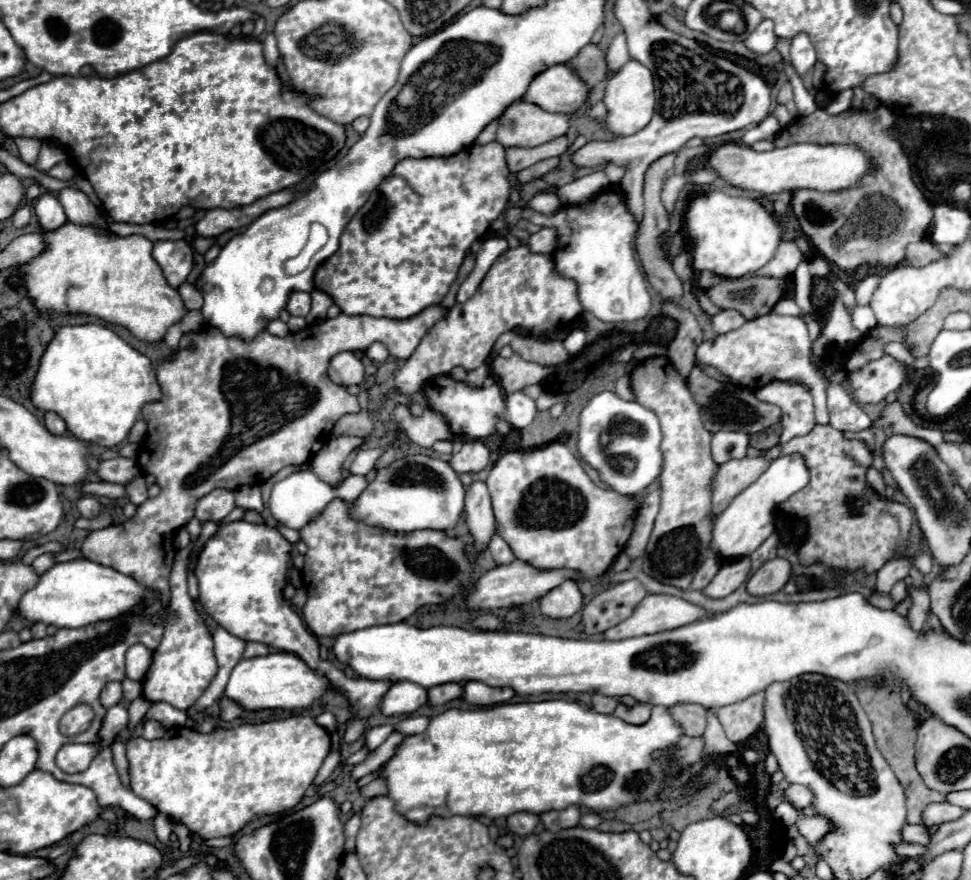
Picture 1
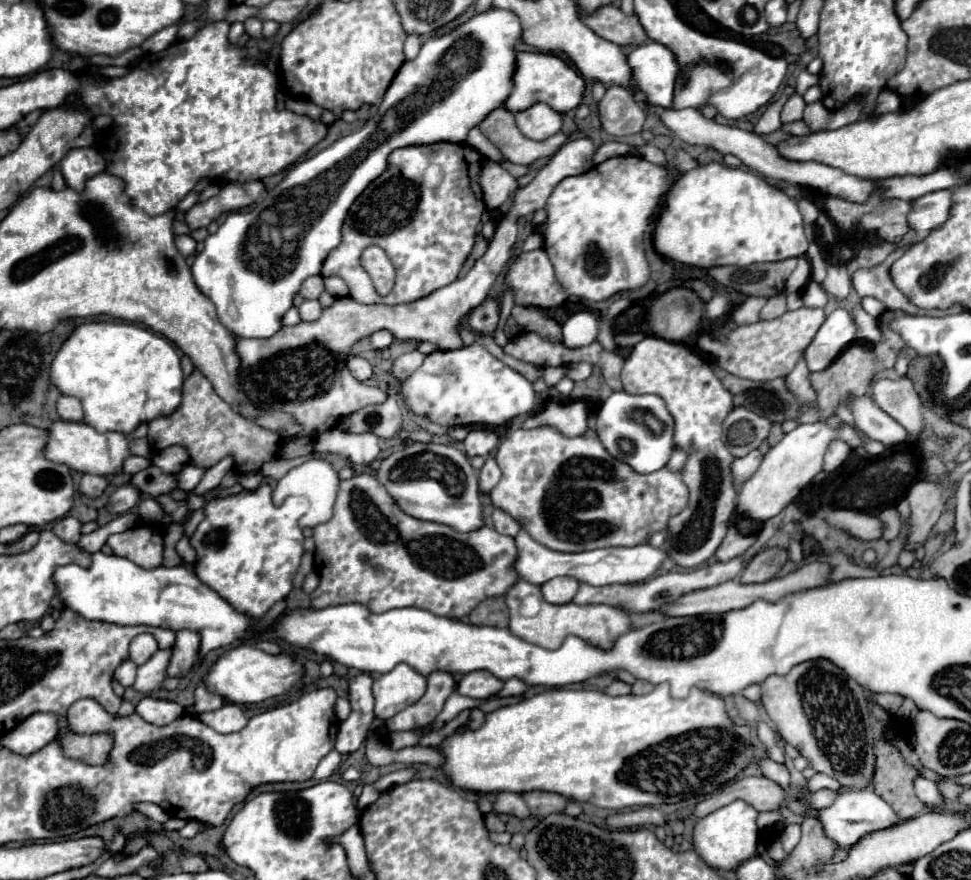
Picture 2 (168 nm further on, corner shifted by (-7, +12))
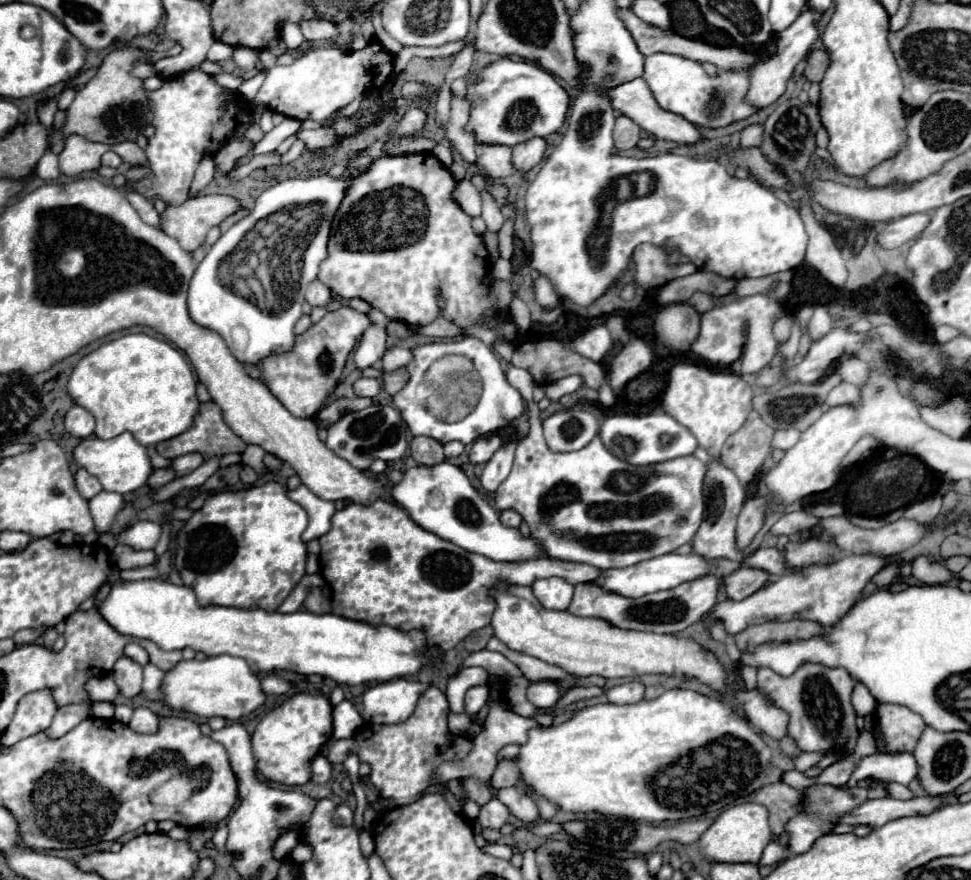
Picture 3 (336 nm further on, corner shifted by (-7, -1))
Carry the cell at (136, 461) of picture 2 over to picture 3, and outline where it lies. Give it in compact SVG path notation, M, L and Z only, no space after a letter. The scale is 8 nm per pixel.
M163 468L163 470L153 470L153 474L149 476L149 488L159 488L159 486L163 486L163 484L167 484L167 482L171 482L173 478L177 478L175 476L175 472L171 470L171 468Z

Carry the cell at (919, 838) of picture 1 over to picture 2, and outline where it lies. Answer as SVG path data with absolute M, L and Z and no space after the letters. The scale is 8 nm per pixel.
M865 787L863 791L857 791L857 789L853 789L853 791L841 791L839 797L835 799L835 803L831 807L819 811L819 819L823 821L827 835L833 841L837 841L841 847L853 845L865 833L871 833L871 831L877 831L877 829L885 829L885 827L891 827L893 823L901 821L891 811L891 807L879 795L875 795L873 787Z

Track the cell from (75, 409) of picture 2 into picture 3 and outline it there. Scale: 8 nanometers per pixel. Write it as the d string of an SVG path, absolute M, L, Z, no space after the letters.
M73 406L65 414L65 430L75 438L87 438L93 434L95 418L81 406Z

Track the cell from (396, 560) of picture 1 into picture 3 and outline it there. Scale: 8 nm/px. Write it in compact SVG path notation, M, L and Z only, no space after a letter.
M377 498L371 504L349 502L343 510L339 510L331 518L331 530L319 538L319 544L321 544L319 574L333 590L333 600L331 600L333 614L351 620L363 620L369 624L387 624L403 630L423 628L427 632L427 640L431 640L431 644L439 646L441 650L449 650L457 646L465 636L491 622L491 616L497 608L491 590L499 582L505 582L509 586L531 586L535 580L559 576L571 584L581 584L581 582L595 580L595 572L599 572L587 564L561 562L561 560L551 560L547 556L519 560L519 562L495 562L481 554L467 552L423 530L407 516L407 512L401 506L385 498Z

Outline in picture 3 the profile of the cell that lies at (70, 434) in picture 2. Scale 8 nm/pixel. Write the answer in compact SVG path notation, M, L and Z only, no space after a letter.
M129 432L111 440L101 440L101 438L81 440L73 450L73 460L79 468L85 468L91 476L95 476L105 490L119 494L139 490L147 482L147 476L153 470L147 456L147 448L135 442L135 438Z

